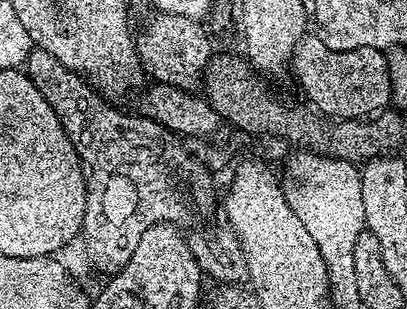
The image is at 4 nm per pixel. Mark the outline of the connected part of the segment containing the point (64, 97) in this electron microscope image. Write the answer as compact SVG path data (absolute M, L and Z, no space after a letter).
M33 49L28 55L26 64L26 74L28 79L38 89L38 93L42 93L42 97L46 97L46 101L54 109L54 113L62 121L64 132L72 138L74 149L78 153L81 163L84 164L86 178L88 181L88 196L86 197L86 213L84 214L84 230L82 232L82 240L88 246L88 255L92 258L92 263L100 271L105 271L105 276L111 277L117 271L121 271L126 265L126 261L130 261L130 257L134 253L134 249L138 249L138 241L142 241L142 233L146 233L146 229L150 229L159 223L175 223L177 225L185 225L191 221L195 215L204 215L212 206L217 206L218 195L214 190L214 175L207 171L190 152L184 148L185 140L177 135L175 131L166 129L154 119L145 119L139 113L133 115L123 115L119 111L119 106L113 105L109 100L105 99L87 79L81 79L79 75L74 74L70 69L66 69L66 65L62 65L62 61L58 61L54 57L50 57L50 53L39 49Z

